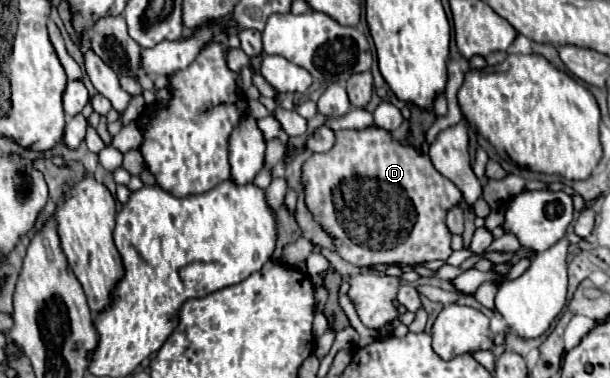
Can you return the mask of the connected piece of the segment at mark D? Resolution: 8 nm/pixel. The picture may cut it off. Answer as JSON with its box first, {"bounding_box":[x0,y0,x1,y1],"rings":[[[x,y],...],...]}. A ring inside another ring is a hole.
{"bounding_box":[302,126,462,266],"rings":[[[378,126],[362,130],[338,130],[336,142],[328,152],[312,154],[302,164],[304,200],[314,220],[334,240],[336,252],[354,266],[372,264],[402,264],[412,266],[418,262],[446,260],[452,254],[450,230],[446,226],[446,214],[458,206],[462,192],[442,176],[430,162],[428,154],[420,152],[412,144],[394,140],[392,134]]]}

